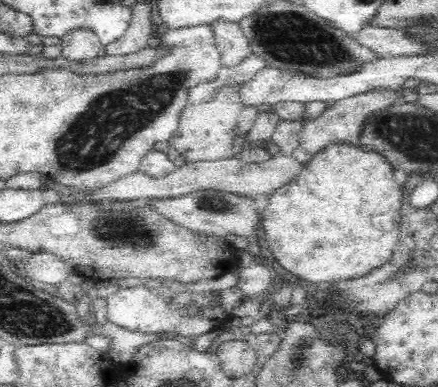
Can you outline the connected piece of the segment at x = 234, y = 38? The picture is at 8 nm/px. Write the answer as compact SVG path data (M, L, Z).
M220 19L208 25L214 35L224 67L236 66L253 53L239 23Z

